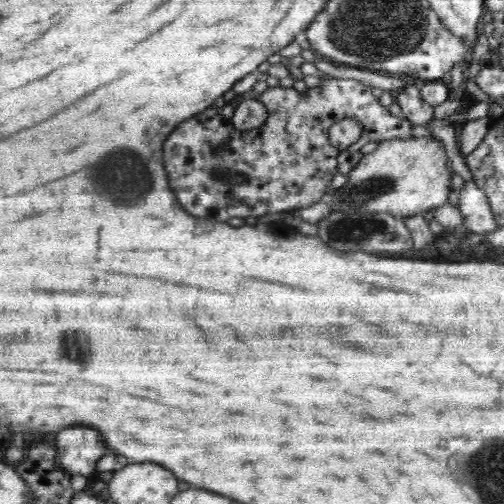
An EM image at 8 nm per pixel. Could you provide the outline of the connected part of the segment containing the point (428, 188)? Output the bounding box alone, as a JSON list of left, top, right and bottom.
[331,132,453,217]

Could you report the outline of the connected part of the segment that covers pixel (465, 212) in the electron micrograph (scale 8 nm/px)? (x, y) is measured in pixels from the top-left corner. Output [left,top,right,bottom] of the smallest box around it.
[458,181,500,235]

